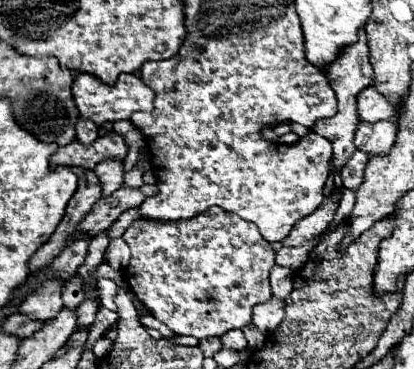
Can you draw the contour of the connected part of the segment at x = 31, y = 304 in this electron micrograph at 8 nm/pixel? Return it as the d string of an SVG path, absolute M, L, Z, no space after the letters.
M46 280L38 288L38 292L32 292L30 296L24 298L18 312L26 314L32 320L40 320L40 322L52 320L54 316L58 316L62 308L62 296L60 296L62 284L64 280Z

